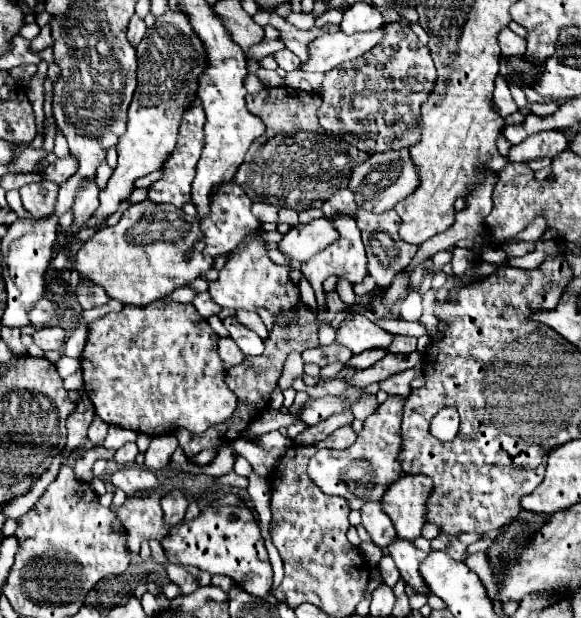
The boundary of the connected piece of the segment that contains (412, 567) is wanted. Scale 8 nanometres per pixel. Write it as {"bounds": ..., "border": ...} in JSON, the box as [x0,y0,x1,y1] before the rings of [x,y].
{"bounds":[388,540,430,594],"border":[[[396,540],[394,544],[388,546],[390,556],[394,558],[402,580],[406,580],[406,584],[416,592],[416,594],[430,594],[430,588],[426,588],[426,582],[422,580],[422,574],[418,572],[418,566],[422,564],[422,560],[428,556],[426,552],[420,552],[412,546],[412,542],[406,540]]]}

